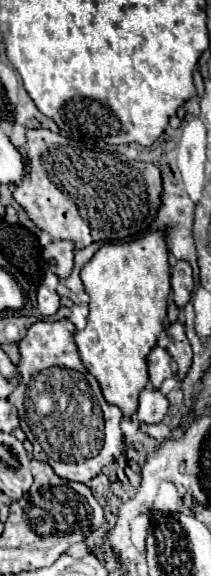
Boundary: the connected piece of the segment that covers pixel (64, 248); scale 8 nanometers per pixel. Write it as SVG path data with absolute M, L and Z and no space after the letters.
M52 242L44 248L42 252L44 256L44 262L48 260L54 260L56 266L54 266L54 274L64 280L70 276L70 270L72 270L72 258L74 258L74 244L72 242Z

